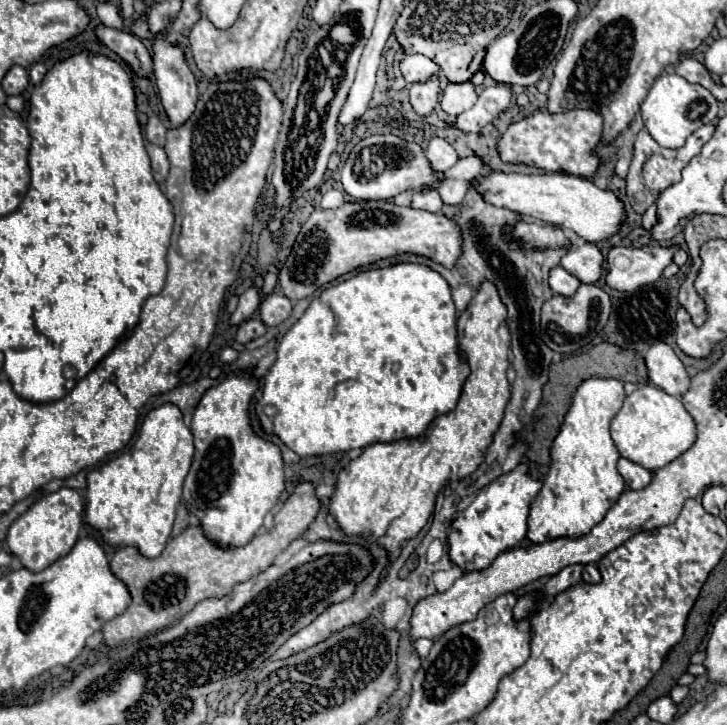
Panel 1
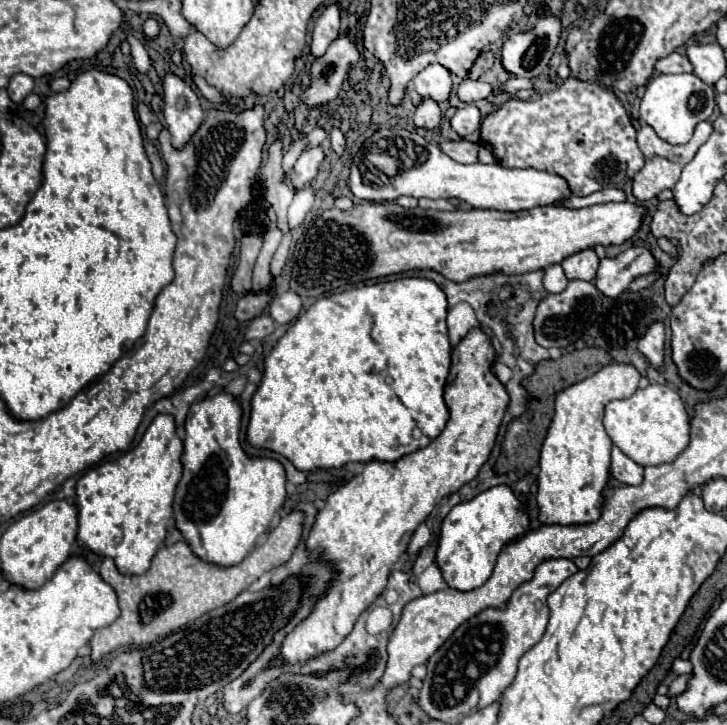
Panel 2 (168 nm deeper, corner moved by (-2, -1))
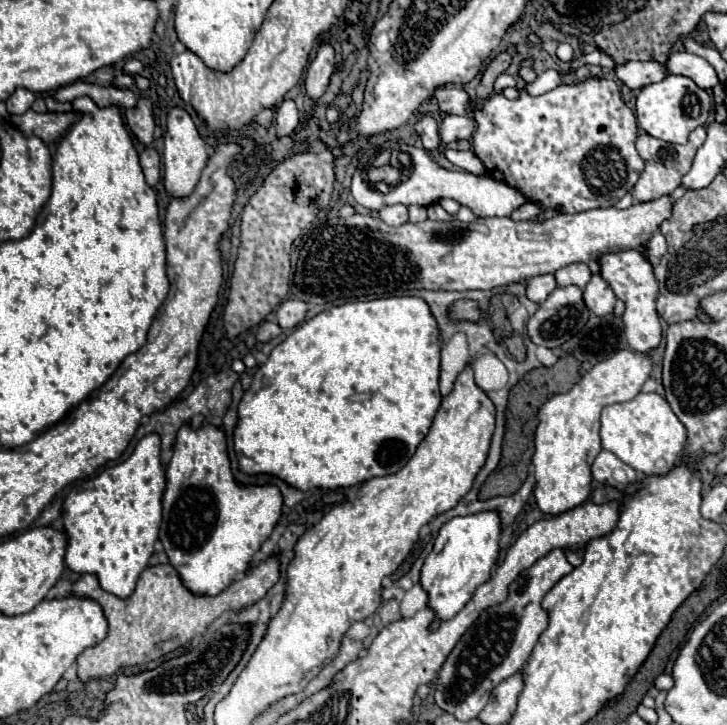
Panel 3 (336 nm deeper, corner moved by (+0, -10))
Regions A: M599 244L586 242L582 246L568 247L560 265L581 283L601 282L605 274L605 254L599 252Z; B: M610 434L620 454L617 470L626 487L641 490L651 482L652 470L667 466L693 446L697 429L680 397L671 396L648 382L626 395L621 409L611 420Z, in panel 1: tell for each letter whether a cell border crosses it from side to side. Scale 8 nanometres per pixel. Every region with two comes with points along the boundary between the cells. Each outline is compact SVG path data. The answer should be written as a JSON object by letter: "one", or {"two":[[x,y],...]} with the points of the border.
{"A":"one","B":{"two":[[620,457],[626,457],[650,471]]}}

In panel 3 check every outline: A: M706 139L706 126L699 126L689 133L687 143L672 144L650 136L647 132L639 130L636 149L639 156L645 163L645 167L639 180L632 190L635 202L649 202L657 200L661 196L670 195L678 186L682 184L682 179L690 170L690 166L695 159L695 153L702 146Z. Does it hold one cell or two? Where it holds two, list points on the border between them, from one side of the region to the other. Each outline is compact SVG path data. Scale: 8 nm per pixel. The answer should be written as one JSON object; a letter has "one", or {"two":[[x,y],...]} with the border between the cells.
{"A":"one"}

